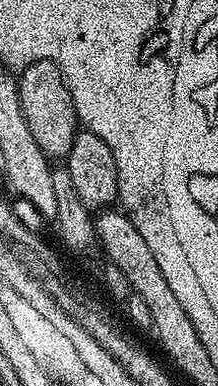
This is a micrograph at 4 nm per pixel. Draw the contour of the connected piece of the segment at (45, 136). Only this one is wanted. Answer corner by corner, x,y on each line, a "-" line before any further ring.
36,60
28,64
17,76
17,89
23,118
39,149
52,157
67,156
78,132
78,122
69,89
66,88
57,65
52,60

